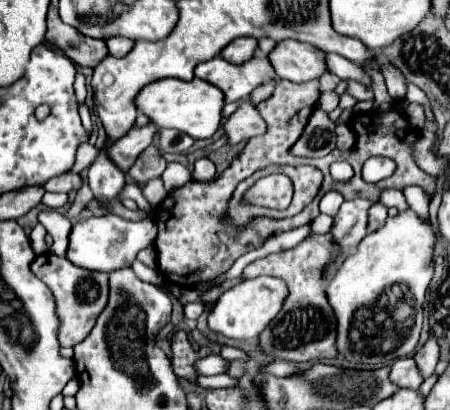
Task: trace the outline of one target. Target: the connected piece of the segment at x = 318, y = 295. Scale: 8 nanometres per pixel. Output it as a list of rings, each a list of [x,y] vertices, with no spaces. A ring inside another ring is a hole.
[[[331,233],[325,235],[313,235],[301,241],[297,247],[281,253],[271,253],[263,259],[257,259],[249,263],[241,279],[253,279],[259,275],[269,275],[285,281],[289,295],[285,297],[283,309],[279,315],[267,325],[267,329],[259,335],[259,347],[265,351],[265,355],[293,361],[293,363],[305,363],[305,361],[319,361],[327,357],[335,357],[337,349],[333,347],[335,339],[335,321],[333,311],[329,309],[325,291],[321,289],[321,271],[323,267],[333,261],[337,255],[337,247],[331,239]]]

